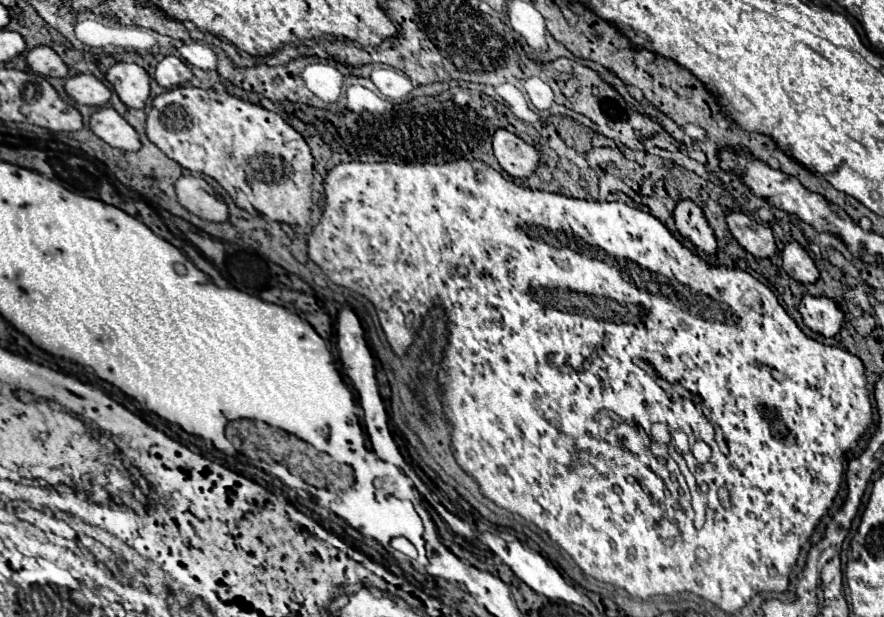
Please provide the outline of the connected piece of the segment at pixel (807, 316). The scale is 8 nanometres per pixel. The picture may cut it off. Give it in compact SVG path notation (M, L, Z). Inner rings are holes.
M806 294L800 300L798 312L804 320L804 324L826 338L832 338L840 332L844 324L844 312L838 308L838 304L830 298L816 298Z

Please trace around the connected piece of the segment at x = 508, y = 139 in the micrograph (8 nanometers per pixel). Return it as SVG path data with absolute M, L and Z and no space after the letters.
M498 128L494 132L492 146L494 146L494 156L496 156L498 164L512 178L518 178L518 180L530 178L532 172L542 162L542 154L532 144L524 142L522 138L518 138L516 134L512 134L504 128Z

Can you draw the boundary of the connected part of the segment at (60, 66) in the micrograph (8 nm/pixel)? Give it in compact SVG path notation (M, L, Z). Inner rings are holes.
M36 46L34 50L28 52L26 60L28 60L28 66L42 76L64 78L68 74L68 66L50 46Z

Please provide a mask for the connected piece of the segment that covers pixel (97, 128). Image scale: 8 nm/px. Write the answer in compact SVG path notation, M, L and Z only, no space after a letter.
M104 106L96 114L92 114L90 126L98 138L102 138L114 148L136 152L142 146L138 132L110 106Z

